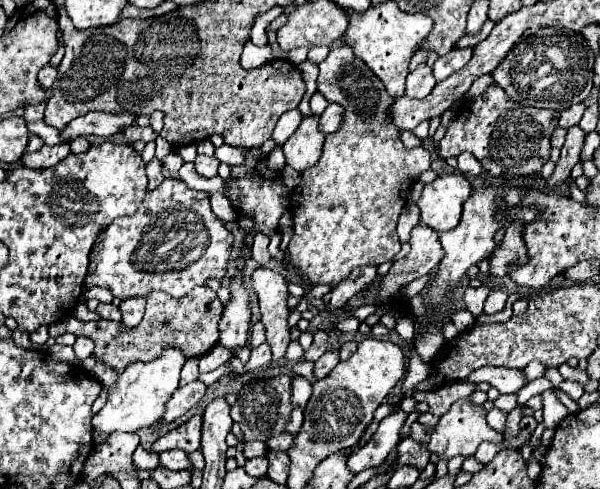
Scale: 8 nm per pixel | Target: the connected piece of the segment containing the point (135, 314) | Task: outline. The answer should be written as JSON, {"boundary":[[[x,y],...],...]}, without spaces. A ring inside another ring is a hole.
{"boundary":[[[127,298],[121,302],[119,308],[123,312],[123,324],[137,326],[143,318],[143,312],[145,312],[145,298]]]}

